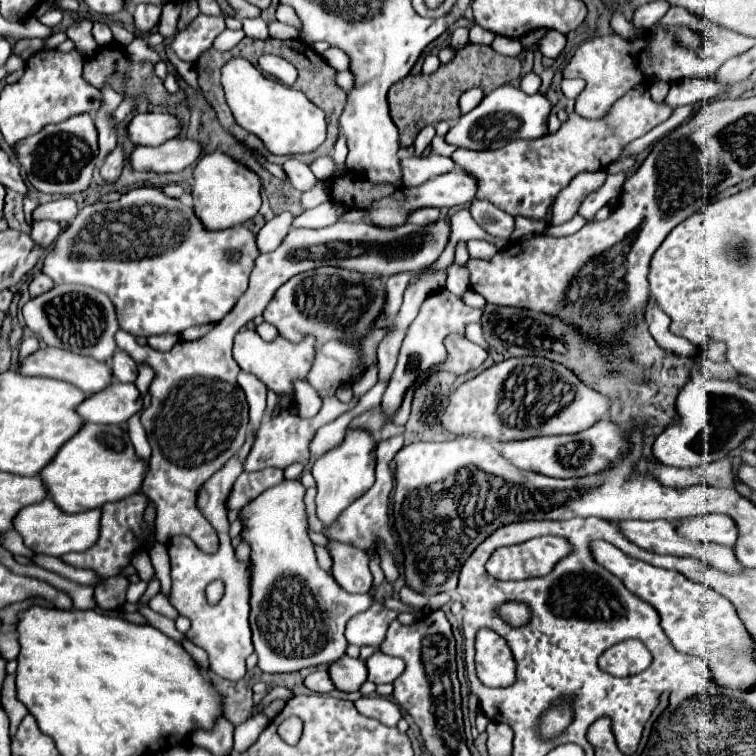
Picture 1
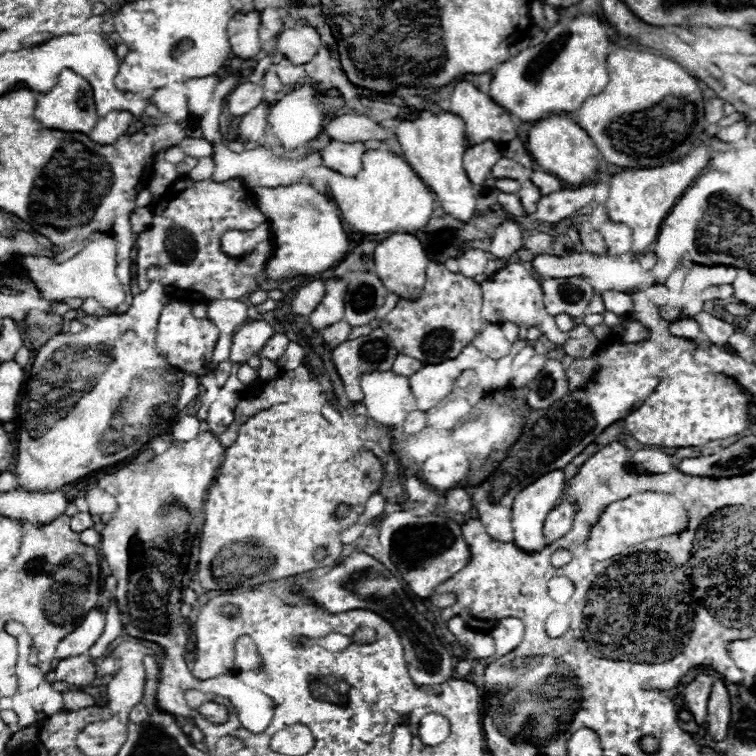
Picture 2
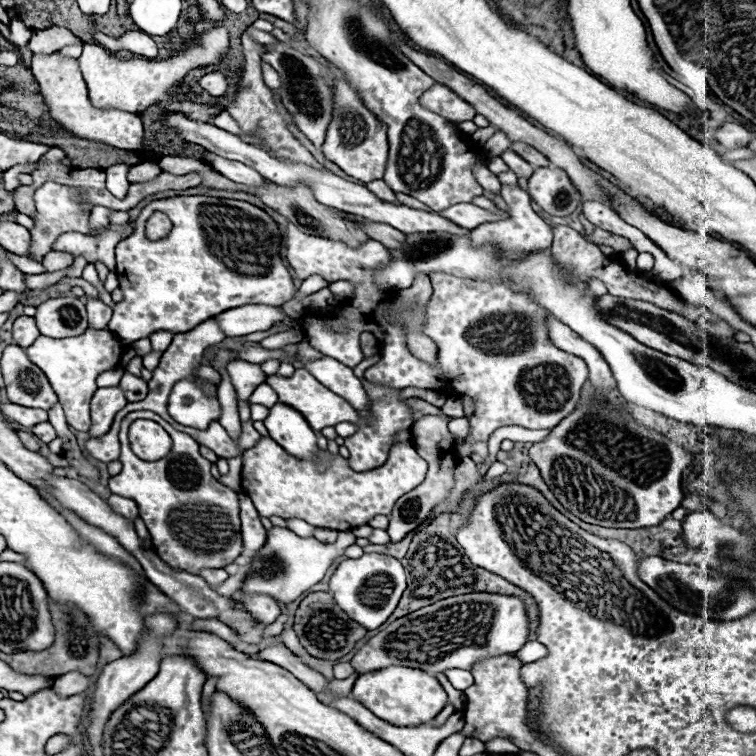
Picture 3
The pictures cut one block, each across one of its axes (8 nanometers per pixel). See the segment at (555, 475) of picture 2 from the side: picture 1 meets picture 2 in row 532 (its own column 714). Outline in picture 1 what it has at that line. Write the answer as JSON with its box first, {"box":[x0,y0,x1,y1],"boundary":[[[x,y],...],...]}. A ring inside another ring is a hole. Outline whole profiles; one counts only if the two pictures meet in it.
{"box":[676,514,738,548],"boundary":[[[708,514],[708,516],[694,518],[690,522],[678,522],[676,528],[682,536],[690,540],[724,544],[730,548],[736,544],[736,536],[738,536],[734,520],[724,514]]]}

